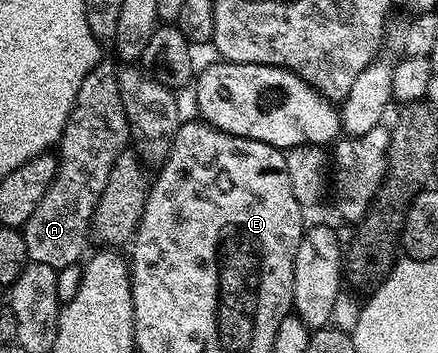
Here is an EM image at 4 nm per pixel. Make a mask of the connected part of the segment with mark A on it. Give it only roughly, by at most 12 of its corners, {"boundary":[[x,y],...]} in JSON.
{"boundary":[[116,64],[79,88],[56,178],[21,227],[30,261],[84,257],[131,138]]}

